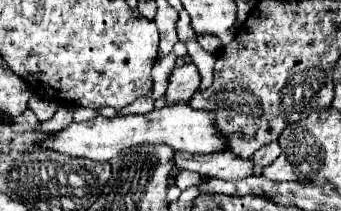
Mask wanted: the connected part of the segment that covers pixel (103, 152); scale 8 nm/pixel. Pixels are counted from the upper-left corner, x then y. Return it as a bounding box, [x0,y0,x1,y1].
[44,104,226,162]

